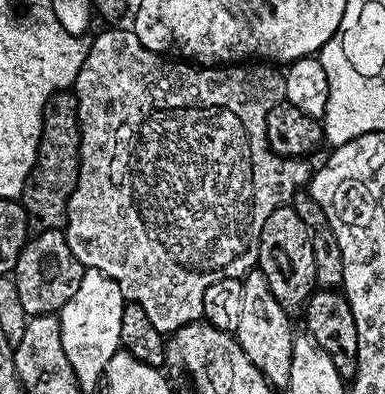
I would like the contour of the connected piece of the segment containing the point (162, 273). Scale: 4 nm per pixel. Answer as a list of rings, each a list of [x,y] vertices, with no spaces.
[[[121,28],[105,29],[109,30],[103,31],[97,39],[92,39],[92,41],[89,42],[89,51],[83,60],[83,68],[79,68],[79,76],[73,81],[71,87],[71,93],[77,98],[77,115],[79,116],[79,132],[81,133],[81,163],[79,164],[79,176],[75,184],[75,192],[71,192],[71,200],[67,204],[67,220],[65,221],[64,229],[65,239],[71,248],[71,252],[75,252],[75,260],[79,260],[86,270],[98,270],[99,272],[103,272],[103,276],[115,280],[115,284],[119,284],[119,292],[123,292],[125,301],[139,304],[139,308],[143,308],[143,312],[147,312],[147,320],[151,320],[151,324],[155,324],[155,328],[159,328],[161,334],[171,336],[178,328],[187,325],[189,322],[202,321],[203,315],[205,314],[205,293],[207,292],[207,288],[211,288],[211,284],[219,284],[219,280],[223,280],[224,278],[242,279],[250,270],[256,267],[257,257],[259,256],[259,244],[261,243],[261,233],[263,232],[263,224],[267,224],[267,216],[271,216],[271,212],[275,212],[280,206],[292,203],[299,187],[306,187],[308,181],[312,178],[313,166],[312,164],[310,165],[308,163],[309,160],[305,158],[281,158],[269,146],[269,141],[267,140],[267,112],[271,112],[271,108],[275,108],[275,104],[285,101],[285,76],[280,69],[274,68],[269,64],[253,64],[257,66],[251,67],[250,70],[245,67],[248,66],[245,64],[226,65],[224,69],[229,74],[229,106],[225,106],[225,104],[221,104],[221,102],[209,102],[209,104],[203,104],[203,102],[189,102],[189,104],[183,106],[181,110],[179,110],[179,108],[171,110],[171,106],[175,106],[175,90],[181,90],[181,88],[175,88],[175,84],[181,84],[181,80],[189,78],[189,76],[191,76],[191,78],[195,76],[195,74],[191,72],[191,64],[185,60],[166,60],[162,55],[151,52],[141,43],[139,36],[135,36],[135,32],[132,28],[125,28],[125,30],[117,30]]]

